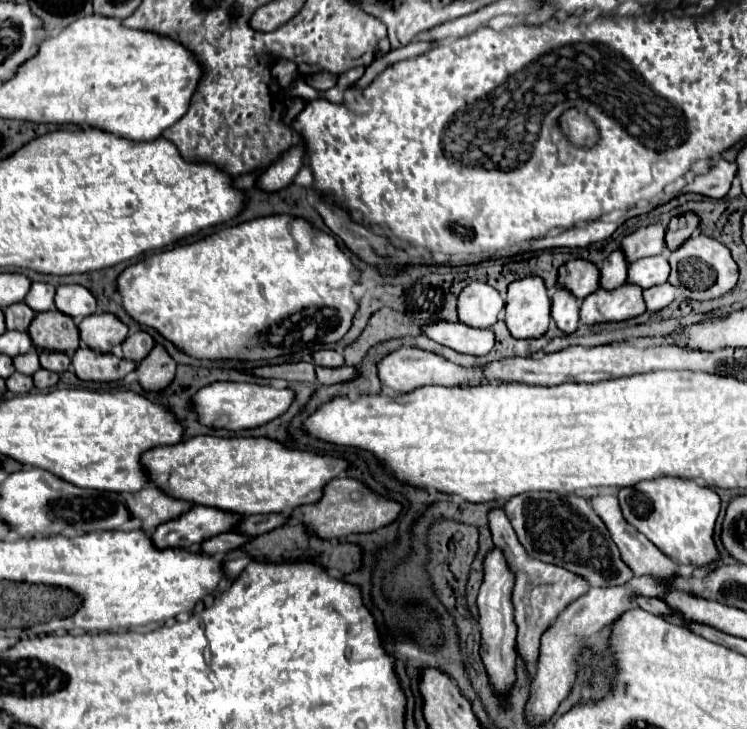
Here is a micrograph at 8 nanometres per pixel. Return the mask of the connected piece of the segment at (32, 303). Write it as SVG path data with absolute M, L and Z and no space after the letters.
M32 283L24 303L34 311L34 313L44 313L54 309L54 293L56 287L46 285L46 283Z

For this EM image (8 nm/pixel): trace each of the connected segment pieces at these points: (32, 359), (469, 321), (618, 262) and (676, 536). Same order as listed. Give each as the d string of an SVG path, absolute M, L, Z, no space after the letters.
M30 351L30 353L26 353L26 355L14 357L14 367L16 367L18 373L34 375L34 371L40 369L40 363L38 363L38 351Z
M470 283L458 297L458 317L470 327L490 327L504 309L500 291L488 283Z
M618 247L600 265L600 285L604 285L606 289L620 287L626 281L626 271L628 271L628 261L624 251Z
M658 477L620 489L618 497L624 519L646 535L664 555L694 567L718 559L712 533L720 513L720 497L710 487L680 477Z

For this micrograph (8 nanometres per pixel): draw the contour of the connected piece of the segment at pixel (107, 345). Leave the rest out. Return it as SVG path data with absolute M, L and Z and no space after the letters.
M102 313L102 315L90 315L84 317L78 325L80 339L86 343L86 347L98 351L98 353L110 353L114 345L120 345L120 323L114 315Z

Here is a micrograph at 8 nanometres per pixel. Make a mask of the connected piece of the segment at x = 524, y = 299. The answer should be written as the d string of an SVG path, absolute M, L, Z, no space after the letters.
M524 277L510 283L506 297L506 325L516 339L540 337L550 325L550 299L544 279Z

